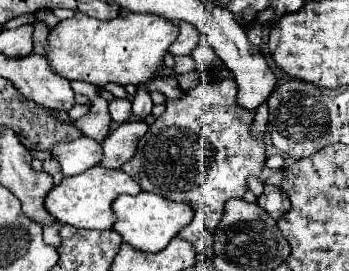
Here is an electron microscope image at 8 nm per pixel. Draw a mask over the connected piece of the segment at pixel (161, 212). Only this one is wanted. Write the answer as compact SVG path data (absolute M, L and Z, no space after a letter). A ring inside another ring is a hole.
M140 192L136 196L120 194L112 210L116 214L116 224L112 226L126 244L130 244L136 250L142 252L160 252L168 246L168 242L194 218L194 210L188 204L178 204L172 200L166 200L162 196L156 196L152 192Z

